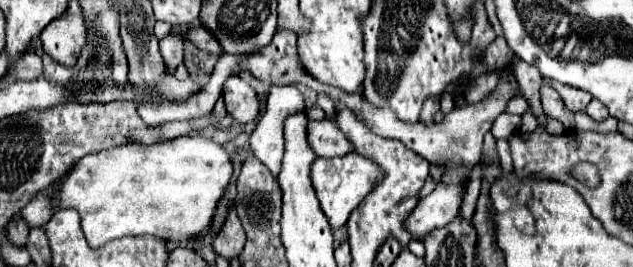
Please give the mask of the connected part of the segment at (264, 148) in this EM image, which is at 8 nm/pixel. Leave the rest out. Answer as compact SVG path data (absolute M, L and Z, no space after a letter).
M274 87L274 99L268 99L268 107L250 137L250 147L254 155L270 169L275 178L282 169L284 155L284 121L300 113L304 107L304 97L296 87Z

